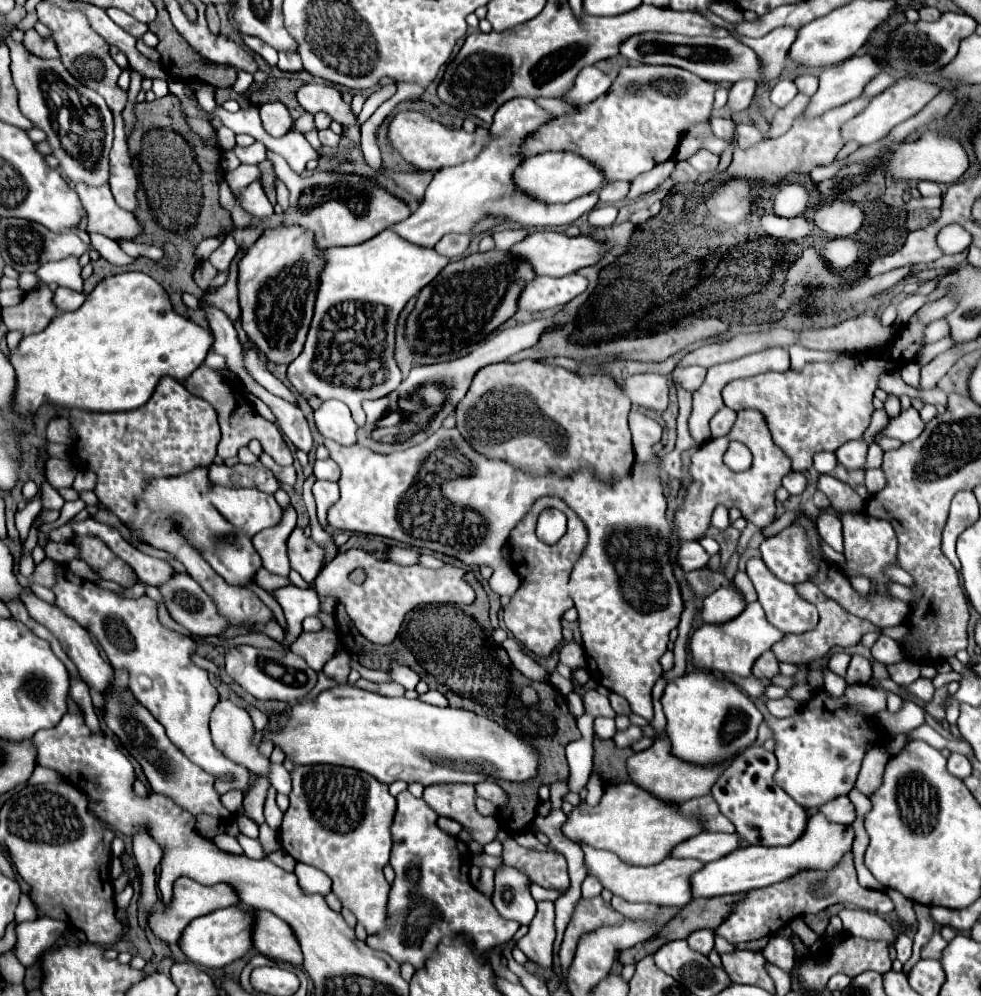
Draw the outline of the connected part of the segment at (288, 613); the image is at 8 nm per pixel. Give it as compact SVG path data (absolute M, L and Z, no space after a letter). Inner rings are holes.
M295 585L277 589L271 595L281 605L283 613L285 613L285 619L289 623L289 631L286 632L285 639L281 643L282 646L289 646L297 639L297 635L303 631L301 629L301 621L305 617L317 617L321 613L319 597L317 597L317 593L315 593L313 587L299 589Z

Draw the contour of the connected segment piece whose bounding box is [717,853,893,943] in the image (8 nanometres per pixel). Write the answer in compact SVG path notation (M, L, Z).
M845 855L843 861L831 869L831 871L801 871L793 875L791 879L783 883L775 883L763 889L749 891L745 899L737 905L737 909L717 927L717 935L725 937L729 943L741 943L741 941L753 941L761 937L775 935L783 925L787 925L791 919L807 915L807 913L819 913L835 903L849 903L859 909L867 909L873 913L891 913L893 901L885 891L873 891L863 889L857 881L857 873L853 867L853 855Z

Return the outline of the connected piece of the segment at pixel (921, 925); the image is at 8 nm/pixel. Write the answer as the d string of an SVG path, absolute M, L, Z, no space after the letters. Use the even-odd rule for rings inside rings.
M913 903L913 907L915 907L915 915L917 915L917 933L913 937L913 955L903 965L905 975L909 975L909 971L915 967L915 963L921 959L921 947L927 945L927 941L931 939L931 933L935 931L935 925L937 925L929 913L929 907L925 907L921 903Z

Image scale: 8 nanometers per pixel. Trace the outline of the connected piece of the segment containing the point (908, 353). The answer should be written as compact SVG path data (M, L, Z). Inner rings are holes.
M913 315L909 319L909 323L899 331L899 335L891 341L891 345L885 347L885 349L861 351L861 353L855 353L855 357L839 355L835 361L809 362L801 373L795 373L795 371L763 373L763 375L755 375L755 377L749 377L749 379L731 381L723 389L725 405L731 407L733 411L757 409L759 413L763 413L763 417L769 425L769 431L773 435L773 441L791 457L793 471L807 471L807 469L811 469L811 457L815 453L819 453L819 451L837 451L843 443L851 441L851 439L861 439L861 435L869 427L871 415L875 411L873 393L879 385L879 375L889 373L891 369L897 369L899 359L905 365L905 363L913 363L919 357L919 353L925 347L925 335L923 335L925 327L927 325L923 325L917 319L917 315ZM761 391L767 391L763 401L761 401Z

